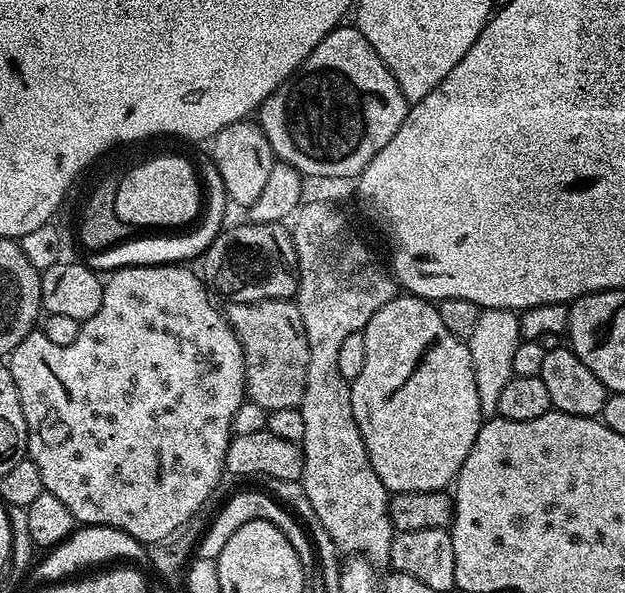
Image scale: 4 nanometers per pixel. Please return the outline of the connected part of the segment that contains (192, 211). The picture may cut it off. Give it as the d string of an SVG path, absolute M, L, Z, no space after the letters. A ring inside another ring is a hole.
M157 155L125 176L120 176L115 193L115 213L130 228L181 229L184 223L198 218L203 207L203 188L192 162L181 155Z

